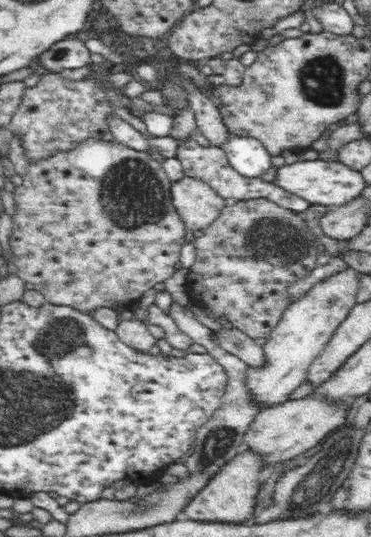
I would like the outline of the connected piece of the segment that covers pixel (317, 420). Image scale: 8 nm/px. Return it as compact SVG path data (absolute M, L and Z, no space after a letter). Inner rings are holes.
M311 394L258 413L247 427L243 443L248 452L254 453L255 457L262 461L262 467L265 468L302 458L304 451L320 445L332 431L348 423L346 403L333 405Z

